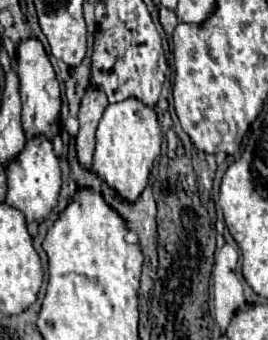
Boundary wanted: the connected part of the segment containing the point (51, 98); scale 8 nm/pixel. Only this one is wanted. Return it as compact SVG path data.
M26 39L20 41L16 47L16 71L20 77L20 97L22 97L22 123L26 137L38 135L38 131L46 131L46 135L52 137L50 127L58 121L62 99L60 99L60 87L54 75L54 69L48 61L48 55L44 51L44 45L38 39Z

